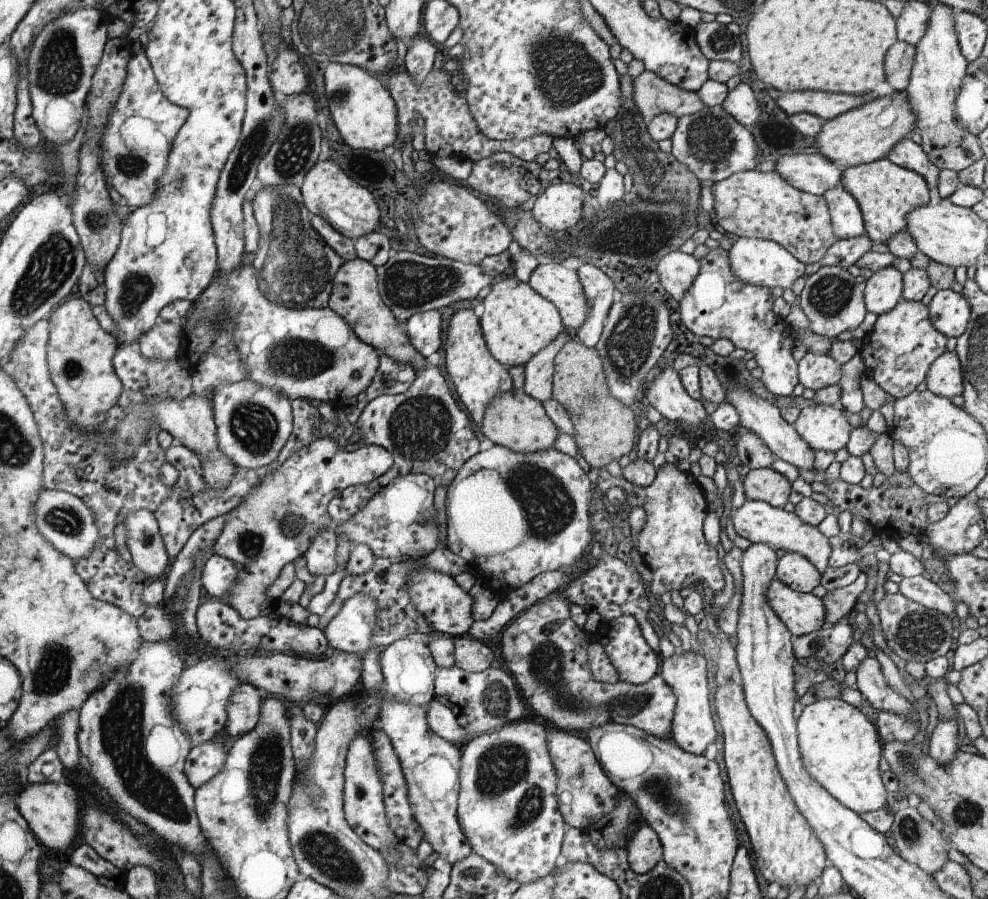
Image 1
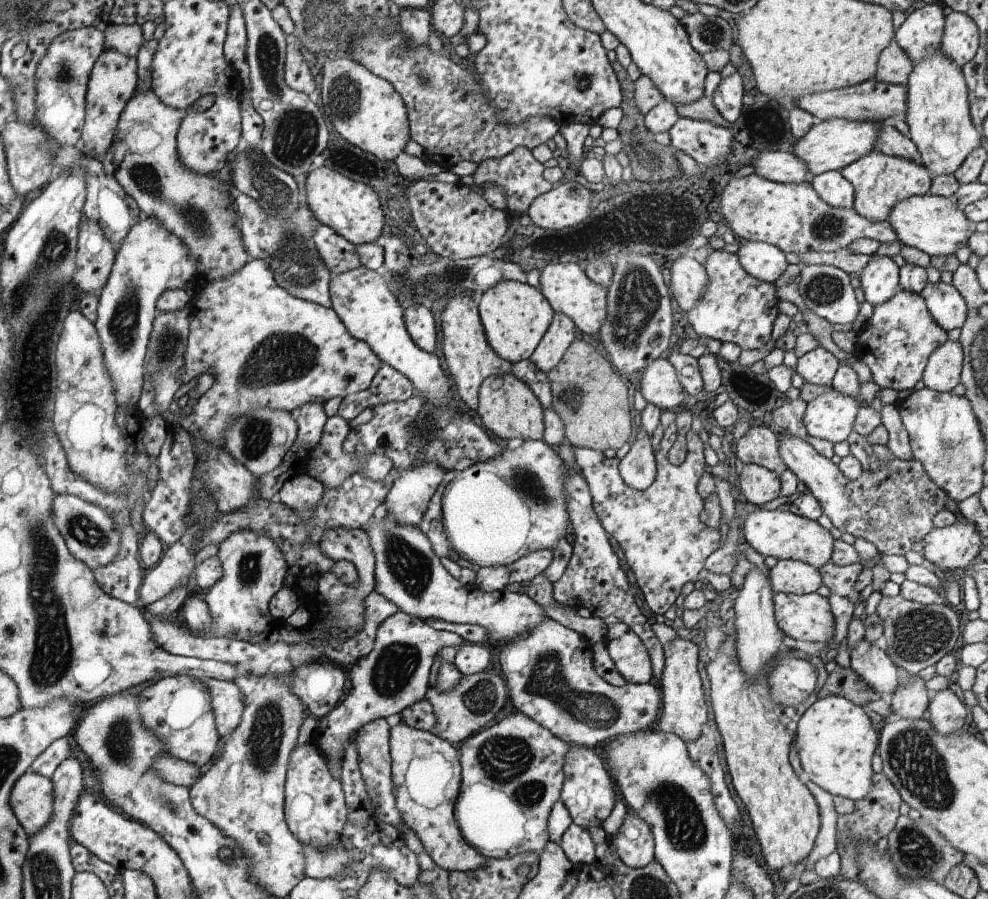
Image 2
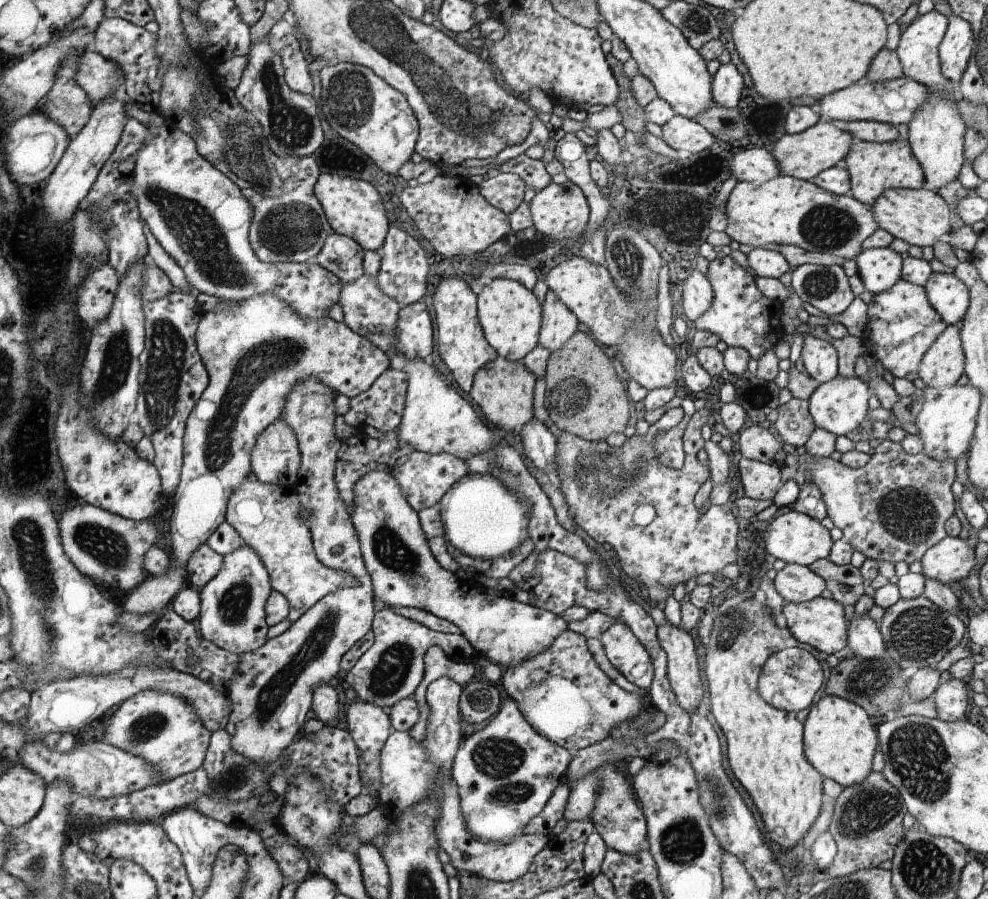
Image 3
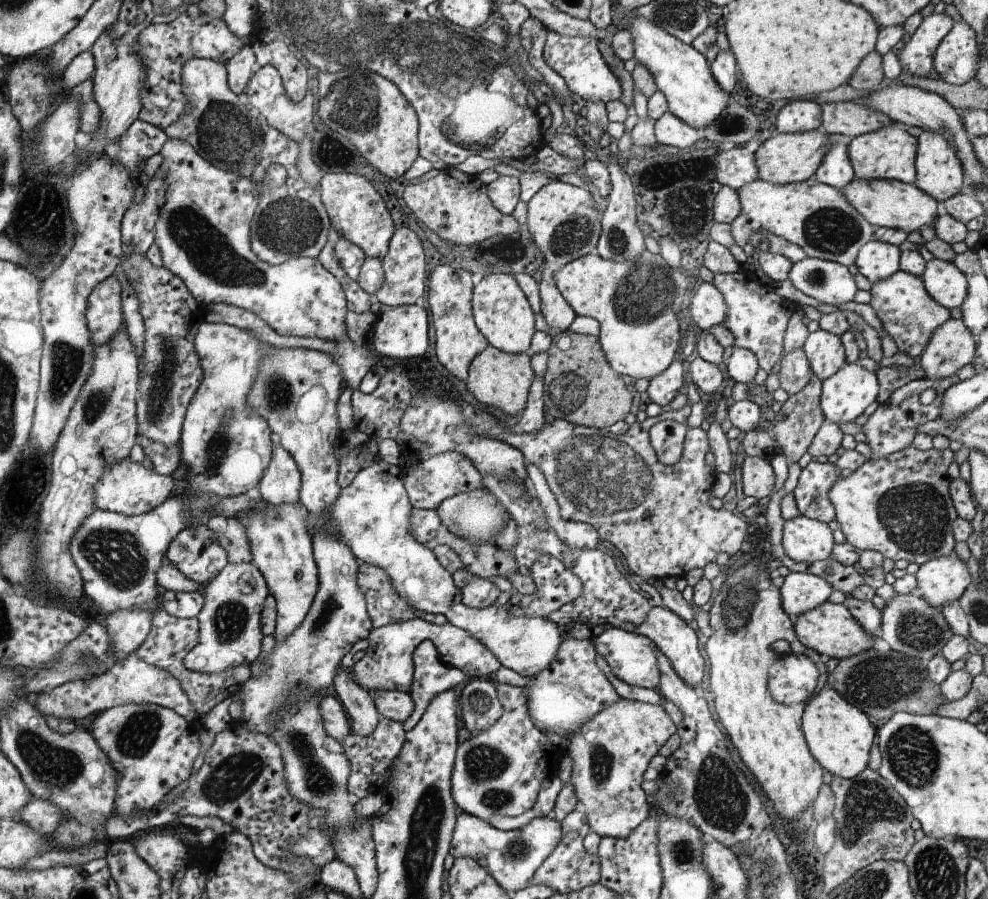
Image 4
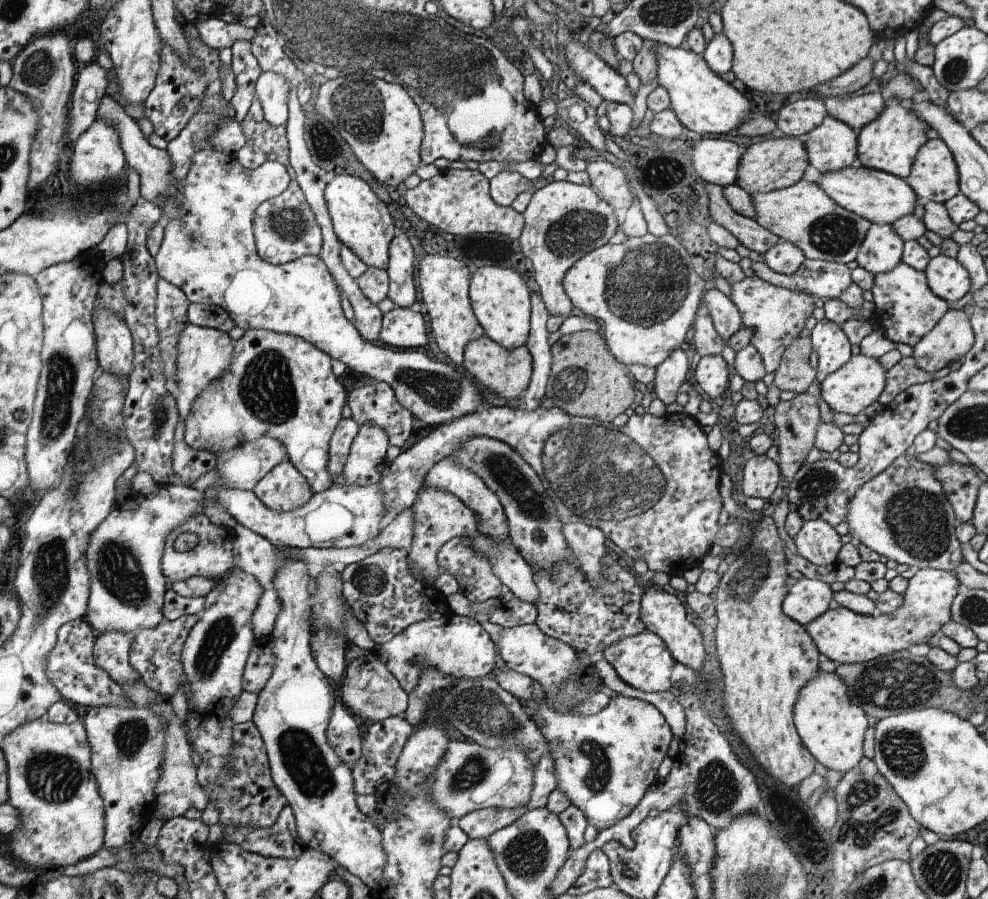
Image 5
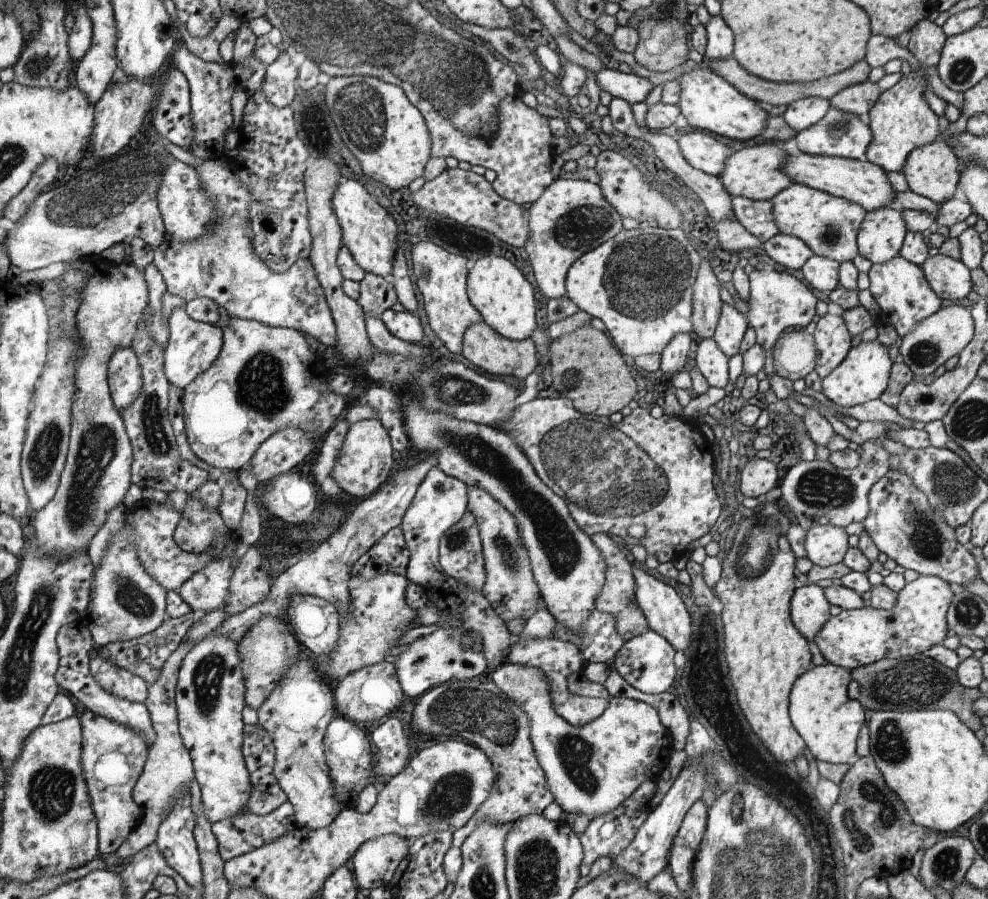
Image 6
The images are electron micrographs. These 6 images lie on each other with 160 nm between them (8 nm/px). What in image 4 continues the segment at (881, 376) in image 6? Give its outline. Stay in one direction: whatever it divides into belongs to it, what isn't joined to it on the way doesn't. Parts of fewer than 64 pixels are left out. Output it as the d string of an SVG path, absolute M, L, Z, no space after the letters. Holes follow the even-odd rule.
M846 363L836 374L823 380L821 392L821 409L826 420L833 423L844 424L852 422L876 401L879 393L877 373L867 370L856 363Z

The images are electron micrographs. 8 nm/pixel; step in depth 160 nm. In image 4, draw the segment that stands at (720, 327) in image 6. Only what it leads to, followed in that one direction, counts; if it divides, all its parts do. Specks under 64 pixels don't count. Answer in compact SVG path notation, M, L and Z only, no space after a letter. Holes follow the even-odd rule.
M699 281L689 309L693 328L708 331L715 326L724 325L728 310L728 302L725 301L725 296L719 287Z

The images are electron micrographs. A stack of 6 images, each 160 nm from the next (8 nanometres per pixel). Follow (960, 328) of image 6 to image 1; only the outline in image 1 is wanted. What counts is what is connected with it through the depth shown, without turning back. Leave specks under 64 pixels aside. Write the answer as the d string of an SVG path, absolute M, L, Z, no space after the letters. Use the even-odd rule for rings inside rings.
M945 351L936 358L928 370L925 382L927 390L936 396L952 399L954 396L963 395L963 370L956 352Z

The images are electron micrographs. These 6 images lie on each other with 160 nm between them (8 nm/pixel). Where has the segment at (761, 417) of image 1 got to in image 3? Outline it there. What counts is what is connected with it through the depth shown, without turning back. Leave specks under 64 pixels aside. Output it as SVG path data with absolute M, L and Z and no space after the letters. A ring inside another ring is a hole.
M883 438L882 443L876 448L876 453L872 454L868 463L857 469L850 469L848 466L841 464L840 461L832 460L830 457L816 457L805 452L804 455L804 461L798 458L798 470L804 470L805 474L806 472L810 472L812 484L814 484L814 486L820 490L820 494L822 494L822 500L824 500L827 510L827 517L832 520L834 527L839 528L842 533L844 533L843 539L858 550L860 554L866 556L866 559L883 560L890 562L893 565L902 561L910 565L910 563L916 562L916 560L920 561L924 554L926 554L927 550L930 550L934 544L938 544L938 542L947 535L944 526L946 521L954 515L957 508L957 502L954 500L954 496L952 494L952 484L956 481L956 464L955 462L952 462L952 460L942 460L942 462L940 462L940 460L930 458L930 456L928 456L928 454L924 454L924 452L920 452L916 455L906 454L906 452L902 450L900 443L892 442L892 440L885 438Z

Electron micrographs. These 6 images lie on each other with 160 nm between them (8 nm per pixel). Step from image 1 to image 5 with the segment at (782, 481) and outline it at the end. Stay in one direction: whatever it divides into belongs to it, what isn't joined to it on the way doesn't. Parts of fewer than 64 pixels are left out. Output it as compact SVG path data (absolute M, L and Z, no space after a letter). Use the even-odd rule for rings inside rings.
M756 455L749 459L742 476L742 492L746 497L770 498L778 488L781 479L779 466L766 455Z

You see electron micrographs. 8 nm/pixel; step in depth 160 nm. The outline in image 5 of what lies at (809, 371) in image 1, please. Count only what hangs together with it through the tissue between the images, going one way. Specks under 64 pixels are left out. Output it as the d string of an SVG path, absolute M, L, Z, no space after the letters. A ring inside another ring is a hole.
M824 318L814 326L810 338L818 354L816 370L820 382L850 360L852 344L839 324Z

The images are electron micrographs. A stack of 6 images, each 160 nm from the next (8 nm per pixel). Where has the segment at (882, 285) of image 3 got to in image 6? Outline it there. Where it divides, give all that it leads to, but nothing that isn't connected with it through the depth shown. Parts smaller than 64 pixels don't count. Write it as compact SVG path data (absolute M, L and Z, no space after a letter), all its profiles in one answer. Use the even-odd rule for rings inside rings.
M890 206L867 212L857 237L859 254L872 264L886 264L899 255L906 234L899 208Z

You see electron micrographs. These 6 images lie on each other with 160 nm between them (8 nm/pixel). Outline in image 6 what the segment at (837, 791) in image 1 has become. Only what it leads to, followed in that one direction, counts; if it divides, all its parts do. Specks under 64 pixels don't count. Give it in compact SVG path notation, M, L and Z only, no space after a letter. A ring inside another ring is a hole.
M825 663L804 672L791 690L789 716L792 725L818 761L852 764L857 759L857 738L864 726L866 712L858 699L848 697L851 681L850 671Z

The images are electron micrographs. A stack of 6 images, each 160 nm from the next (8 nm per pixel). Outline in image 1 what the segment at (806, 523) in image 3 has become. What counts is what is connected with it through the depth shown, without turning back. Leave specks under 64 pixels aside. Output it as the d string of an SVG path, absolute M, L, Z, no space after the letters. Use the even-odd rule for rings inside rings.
M746 500L732 517L732 526L736 534L751 543L768 544L776 551L798 552L804 554L818 573L824 574L829 567L829 539L816 527L804 524L794 512L786 512L783 507L770 506L766 502Z

